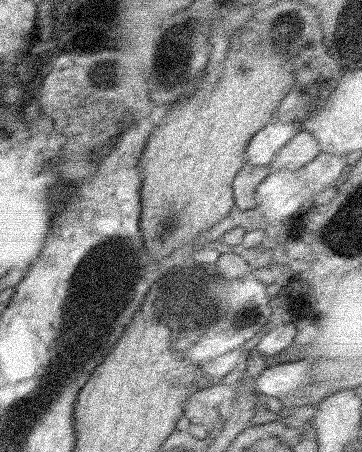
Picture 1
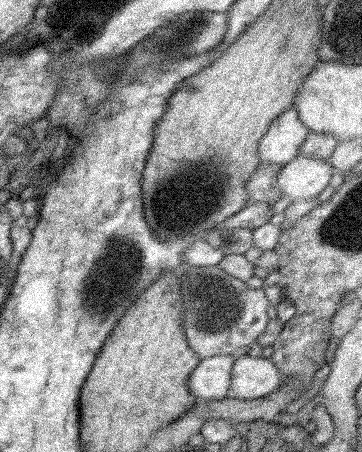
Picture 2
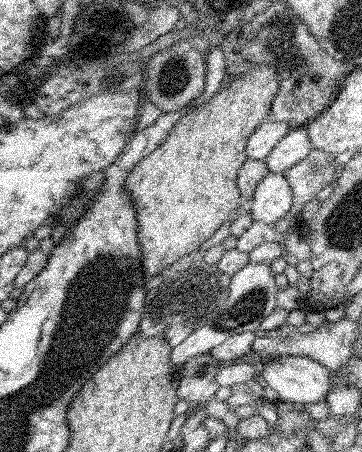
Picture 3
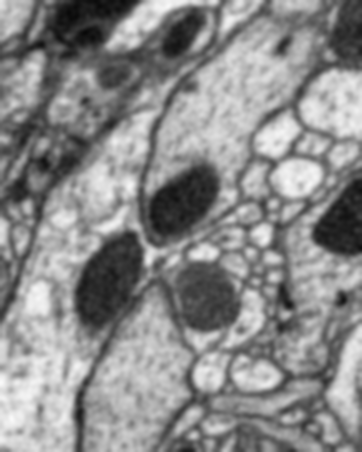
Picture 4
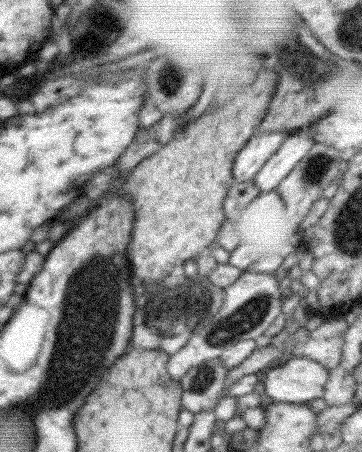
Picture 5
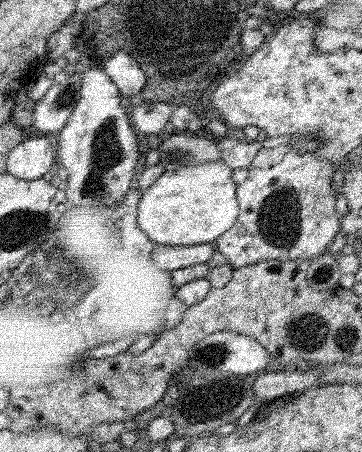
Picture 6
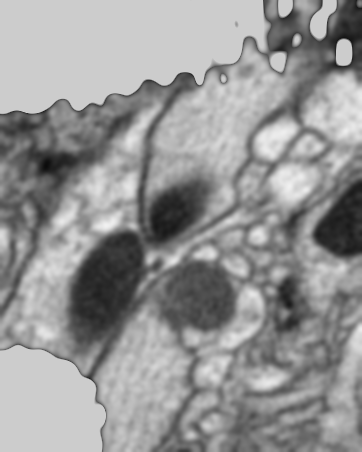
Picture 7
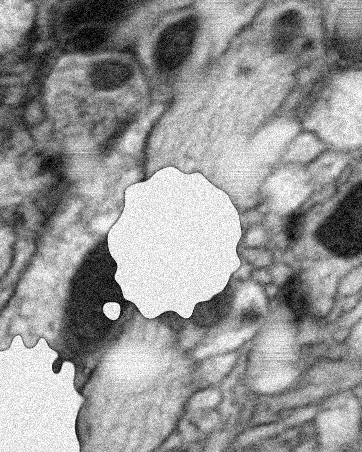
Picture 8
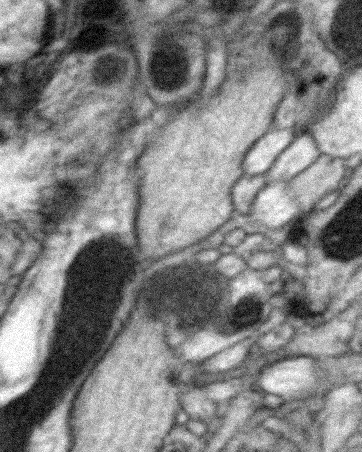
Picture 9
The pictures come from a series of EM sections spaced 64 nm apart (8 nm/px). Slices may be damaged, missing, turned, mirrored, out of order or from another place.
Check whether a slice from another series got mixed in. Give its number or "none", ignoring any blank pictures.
6

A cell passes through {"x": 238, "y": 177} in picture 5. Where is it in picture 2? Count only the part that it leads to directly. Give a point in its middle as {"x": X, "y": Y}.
{"x": 287, "y": 133}

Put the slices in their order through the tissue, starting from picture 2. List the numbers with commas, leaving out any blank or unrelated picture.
2, 4, 7, 8, 1, 9, 3, 5

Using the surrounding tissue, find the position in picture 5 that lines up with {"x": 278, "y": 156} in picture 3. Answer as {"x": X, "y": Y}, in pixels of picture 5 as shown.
{"x": 272, "y": 167}

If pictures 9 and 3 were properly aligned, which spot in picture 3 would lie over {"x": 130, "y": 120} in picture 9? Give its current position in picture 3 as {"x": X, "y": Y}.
{"x": 132, "y": 127}

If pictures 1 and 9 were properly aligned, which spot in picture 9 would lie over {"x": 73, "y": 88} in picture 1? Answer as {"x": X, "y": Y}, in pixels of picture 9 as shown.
{"x": 76, "y": 87}

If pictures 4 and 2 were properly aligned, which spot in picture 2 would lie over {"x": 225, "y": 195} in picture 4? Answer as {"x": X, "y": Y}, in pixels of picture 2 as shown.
{"x": 229, "y": 201}

